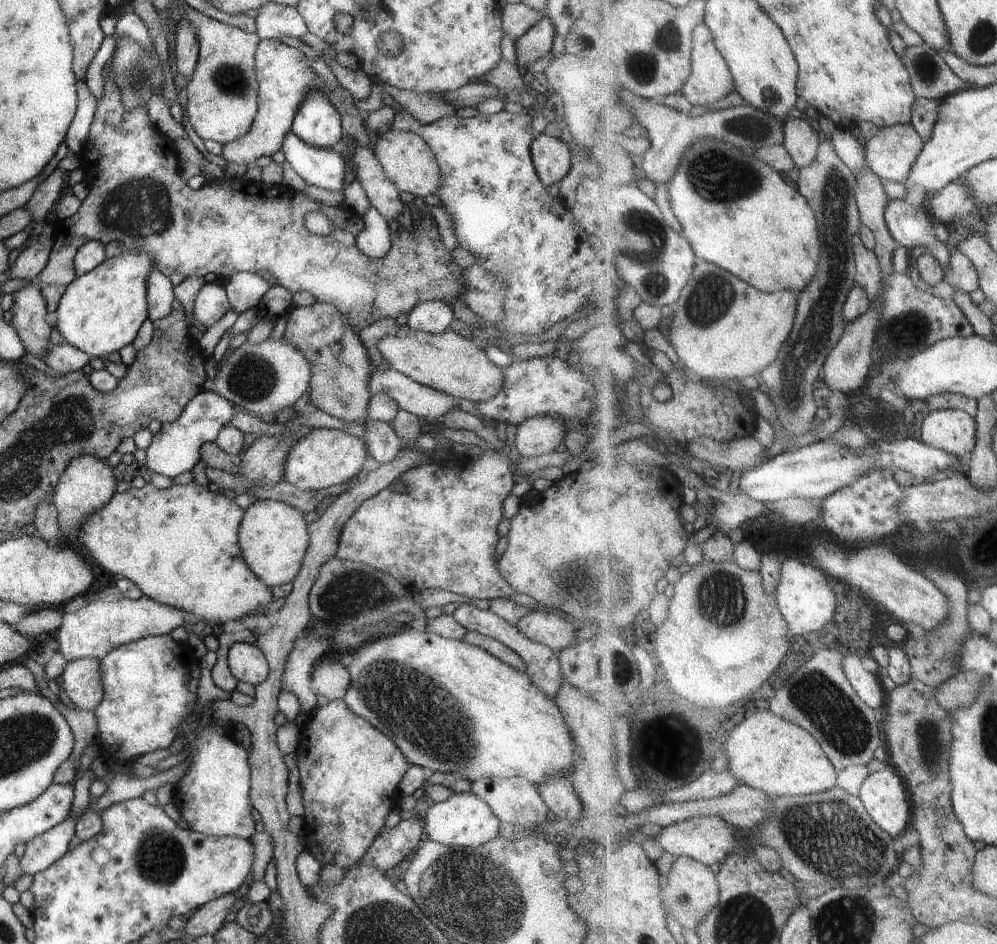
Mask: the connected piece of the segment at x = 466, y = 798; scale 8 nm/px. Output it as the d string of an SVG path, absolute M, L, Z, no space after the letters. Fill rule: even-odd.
M471 791L451 793L445 800L427 809L422 823L426 838L450 847L476 847L485 844L498 835L500 820L493 814L486 802Z

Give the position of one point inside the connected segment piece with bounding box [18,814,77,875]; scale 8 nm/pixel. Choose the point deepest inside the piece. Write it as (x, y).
(42, 850)

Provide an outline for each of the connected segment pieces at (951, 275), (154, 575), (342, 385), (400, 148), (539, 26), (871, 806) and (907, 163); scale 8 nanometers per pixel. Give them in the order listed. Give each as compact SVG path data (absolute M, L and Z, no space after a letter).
M961 251L951 255L950 267L945 274L945 283L952 288L963 289L966 293L971 294L973 290L977 290L981 286L978 270L972 260Z
M191 481L184 485L172 484L167 488L157 489L150 482L147 482L141 488L131 487L124 492L113 493L113 496L111 496L104 505L101 505L96 511L93 511L84 518L82 529L76 530L76 538L77 542L81 542L81 544L87 548L87 552L89 552L89 554L97 560L97 563L105 568L107 572L117 575L121 574L123 578L129 579L147 598L153 599L162 605L187 611L190 615L206 618L212 624L223 624L227 622L227 620L237 620L237 618L240 619L242 616L249 614L263 614L263 610L267 608L267 604L269 604L274 597L270 588L266 588L266 584L261 582L261 579L258 579L251 570L249 570L244 558L240 555L237 531L239 523L243 518L243 513L244 510L241 510L241 508L235 504L234 499L225 497L221 490L217 490L212 486L202 487L195 481Z
M315 301L306 307L291 306L288 310L288 318L282 337L291 346L297 347L310 364L309 402L329 416L335 416L335 418L348 423L364 424L367 405L371 397L368 393L368 384L372 368L367 353L357 334L352 331L349 321L345 321L342 314L329 303Z
M389 128L380 134L372 150L383 169L384 177L389 179L398 190L409 192L414 197L424 197L436 192L442 174L432 150L418 134L411 131L393 131Z
M545 15L538 20L529 30L526 30L518 39L514 40L516 64L519 71L526 71L526 66L543 58L550 52L551 40L555 35L552 22Z
M887 767L871 773L863 783L861 800L874 821L893 838L901 836L911 820L905 782Z
M912 123L884 126L866 142L868 166L881 179L903 183L924 149L924 143Z

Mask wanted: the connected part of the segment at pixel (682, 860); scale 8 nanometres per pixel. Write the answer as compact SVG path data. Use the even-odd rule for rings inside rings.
M689 855L678 857L667 875L667 888L662 890L665 912L671 910L683 928L695 928L719 904L720 882L716 875L709 865Z

